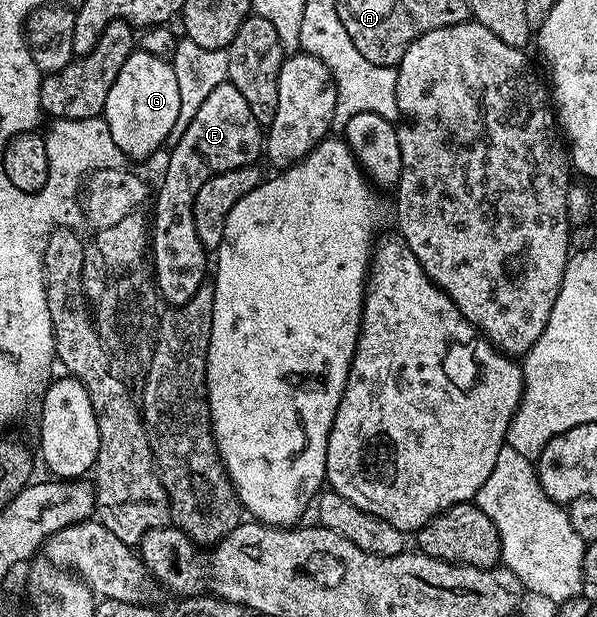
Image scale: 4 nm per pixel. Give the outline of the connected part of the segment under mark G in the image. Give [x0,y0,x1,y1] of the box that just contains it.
[102,49,180,161]

